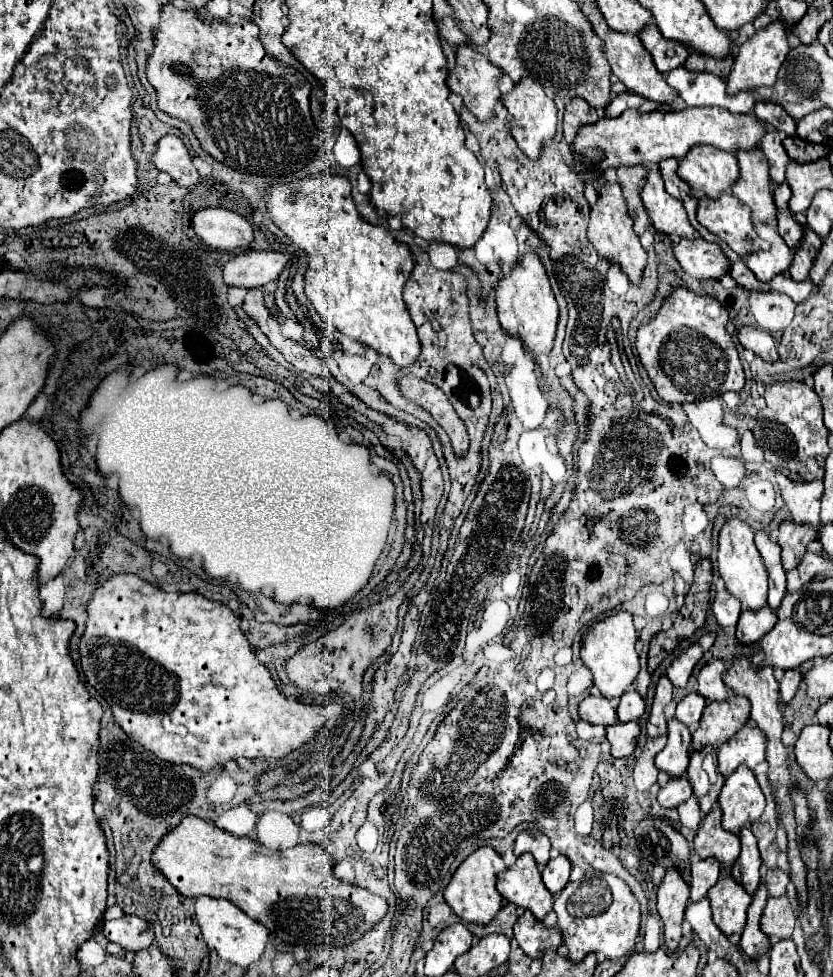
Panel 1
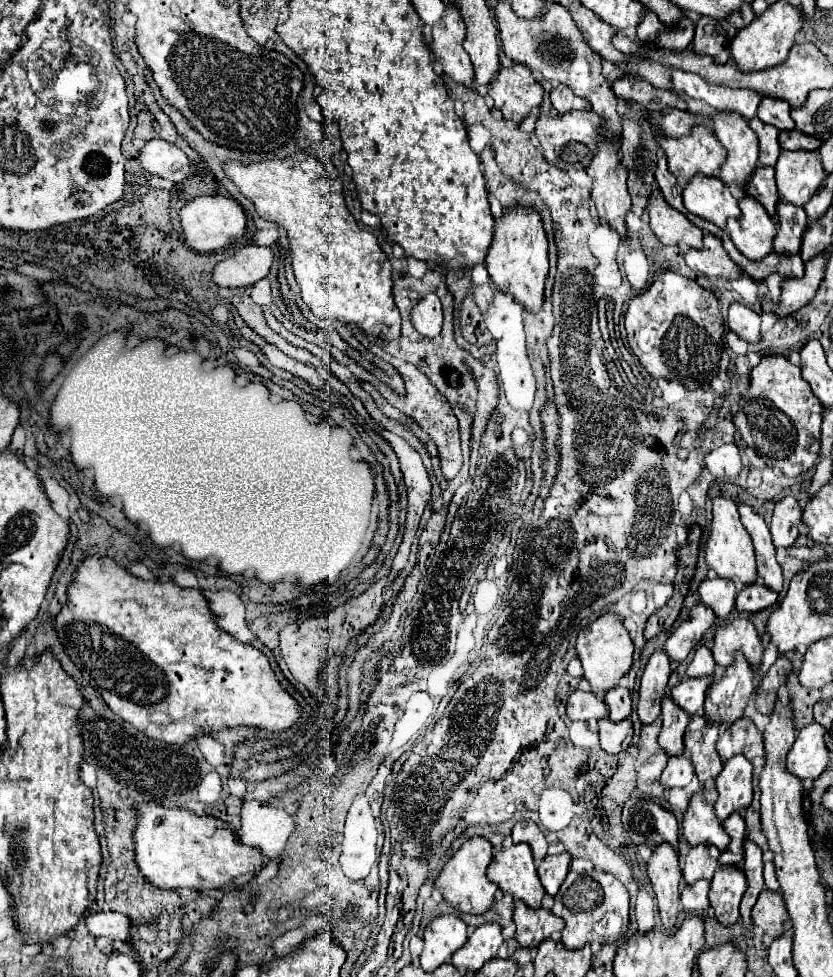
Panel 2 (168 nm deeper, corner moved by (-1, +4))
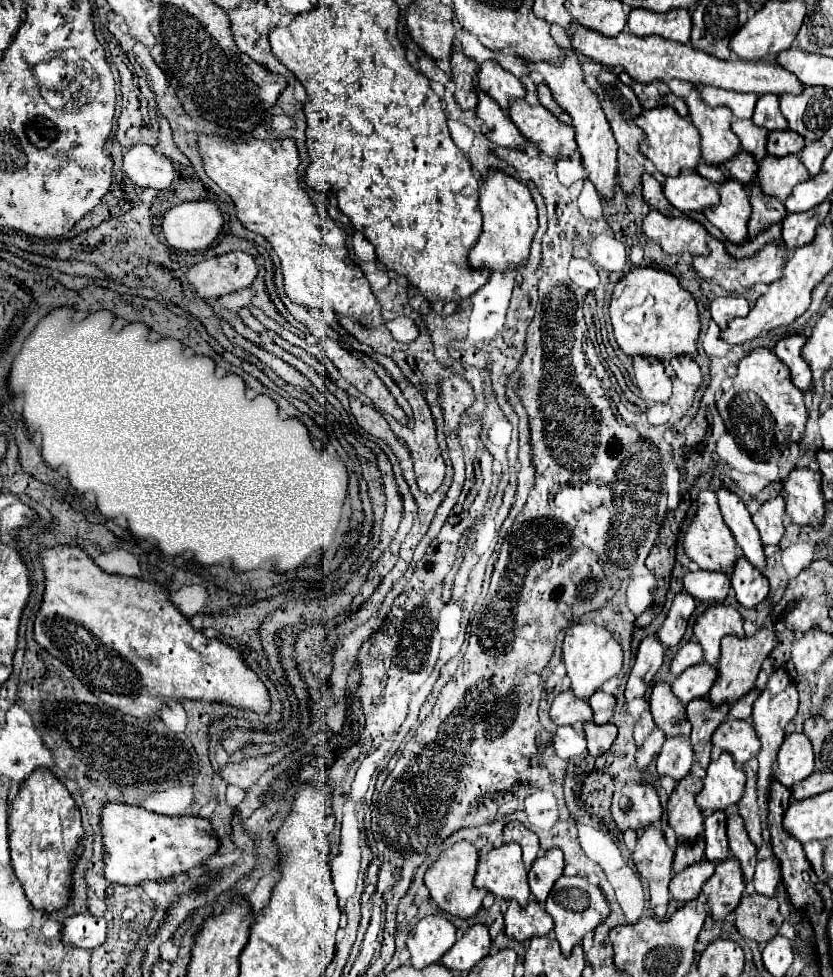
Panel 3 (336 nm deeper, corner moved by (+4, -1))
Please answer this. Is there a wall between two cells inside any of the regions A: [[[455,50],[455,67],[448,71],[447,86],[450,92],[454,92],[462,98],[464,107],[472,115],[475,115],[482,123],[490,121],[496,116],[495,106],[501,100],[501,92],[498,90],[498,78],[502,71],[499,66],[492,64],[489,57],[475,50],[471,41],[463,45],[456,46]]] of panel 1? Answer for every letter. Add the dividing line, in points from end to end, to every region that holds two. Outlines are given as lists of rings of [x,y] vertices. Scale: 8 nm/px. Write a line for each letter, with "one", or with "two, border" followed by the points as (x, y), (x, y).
A: one

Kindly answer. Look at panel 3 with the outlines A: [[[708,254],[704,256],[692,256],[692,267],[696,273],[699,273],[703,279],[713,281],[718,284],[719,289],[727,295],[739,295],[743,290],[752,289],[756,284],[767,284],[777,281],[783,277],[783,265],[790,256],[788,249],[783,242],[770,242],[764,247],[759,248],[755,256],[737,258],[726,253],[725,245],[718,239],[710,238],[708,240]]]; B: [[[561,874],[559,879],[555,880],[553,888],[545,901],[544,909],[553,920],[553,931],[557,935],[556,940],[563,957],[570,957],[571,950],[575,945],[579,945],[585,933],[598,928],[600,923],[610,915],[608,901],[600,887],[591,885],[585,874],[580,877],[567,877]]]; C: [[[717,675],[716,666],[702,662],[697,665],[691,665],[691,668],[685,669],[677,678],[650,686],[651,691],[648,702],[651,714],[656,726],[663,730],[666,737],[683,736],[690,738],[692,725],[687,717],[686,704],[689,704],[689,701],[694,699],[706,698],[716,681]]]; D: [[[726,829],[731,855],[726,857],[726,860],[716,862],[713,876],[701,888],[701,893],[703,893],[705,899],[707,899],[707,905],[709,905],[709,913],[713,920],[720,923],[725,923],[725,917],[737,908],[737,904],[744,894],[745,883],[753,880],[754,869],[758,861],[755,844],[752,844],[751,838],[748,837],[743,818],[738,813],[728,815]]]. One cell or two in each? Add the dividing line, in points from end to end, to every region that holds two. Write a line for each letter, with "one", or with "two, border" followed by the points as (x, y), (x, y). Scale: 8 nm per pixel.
A: one
B: one
C: two, border (671, 680), (671, 691), (685, 704)
D: two, border (731, 856), (738, 861), (743, 879), (746, 882)

